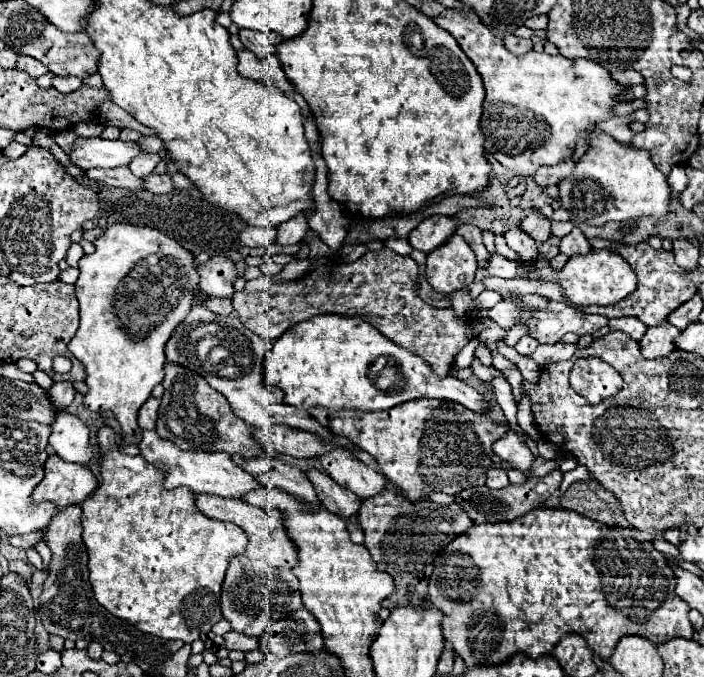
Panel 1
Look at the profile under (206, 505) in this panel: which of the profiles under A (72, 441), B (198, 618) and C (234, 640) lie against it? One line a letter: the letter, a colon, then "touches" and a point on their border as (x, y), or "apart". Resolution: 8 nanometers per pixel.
A: apart
B: touches (233, 556)
C: touches (245, 634)

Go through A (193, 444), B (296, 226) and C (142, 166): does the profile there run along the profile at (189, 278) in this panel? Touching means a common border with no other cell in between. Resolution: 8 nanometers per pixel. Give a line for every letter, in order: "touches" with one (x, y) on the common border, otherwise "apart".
A: touches (163, 372)
B: apart
C: apart

